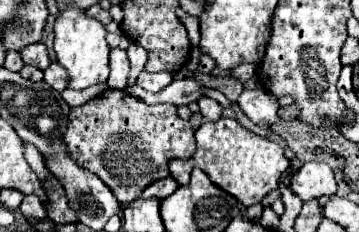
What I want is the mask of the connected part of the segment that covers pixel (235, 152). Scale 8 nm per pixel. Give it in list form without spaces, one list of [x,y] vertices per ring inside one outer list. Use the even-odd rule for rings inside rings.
[[[222,117],[216,123],[202,123],[196,129],[196,153],[186,161],[172,159],[170,175],[180,185],[186,185],[194,167],[200,167],[216,187],[222,187],[246,207],[250,207],[254,203],[260,203],[268,195],[268,191],[278,189],[278,181],[288,171],[290,161],[284,157],[284,149],[278,143],[272,143],[248,131],[236,119]]]

